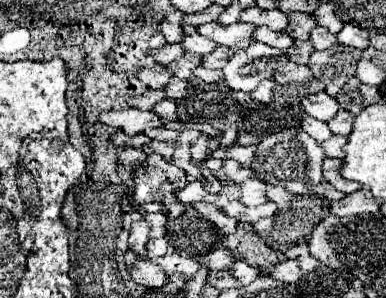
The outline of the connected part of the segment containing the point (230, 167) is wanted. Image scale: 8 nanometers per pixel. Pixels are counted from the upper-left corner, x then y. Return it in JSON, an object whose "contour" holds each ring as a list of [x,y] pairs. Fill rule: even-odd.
{"contour":[[[230,159],[230,161],[224,161],[222,171],[224,171],[226,179],[230,179],[230,181],[234,181],[234,183],[242,183],[242,181],[254,177],[254,173],[252,173],[250,169],[242,167],[240,163],[236,163],[236,161],[232,161],[232,159]]]}

